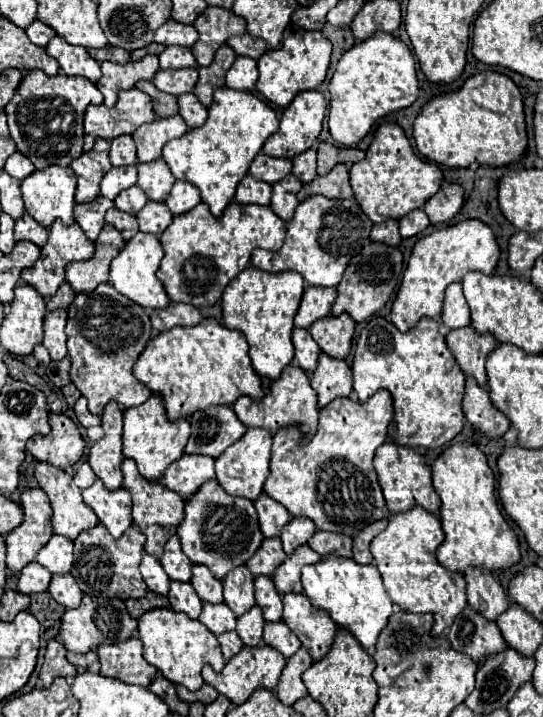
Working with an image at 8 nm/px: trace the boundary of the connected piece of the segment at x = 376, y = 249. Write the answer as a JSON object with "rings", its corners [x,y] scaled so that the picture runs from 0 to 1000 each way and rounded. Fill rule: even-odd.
{"rings":[[[681,339],[674,342],[637,372],[634,386],[626,392],[622,403],[622,414],[611,425],[611,439],[630,439],[641,437],[656,450],[674,448],[678,442],[685,442],[689,437],[696,437],[715,417],[722,414],[722,409],[729,406],[729,400],[740,392],[740,375],[744,375],[744,364],[740,364],[740,353],[726,344],[715,344],[707,339]]]}

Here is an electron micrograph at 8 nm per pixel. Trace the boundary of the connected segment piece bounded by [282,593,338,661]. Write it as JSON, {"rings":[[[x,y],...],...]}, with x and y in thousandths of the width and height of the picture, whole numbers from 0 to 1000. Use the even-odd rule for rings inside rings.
{"rings":[[[530,827],[519,833],[519,866],[552,891],[556,902],[571,911],[575,922],[589,922],[608,908],[622,874],[600,855],[578,852],[560,827]]]}

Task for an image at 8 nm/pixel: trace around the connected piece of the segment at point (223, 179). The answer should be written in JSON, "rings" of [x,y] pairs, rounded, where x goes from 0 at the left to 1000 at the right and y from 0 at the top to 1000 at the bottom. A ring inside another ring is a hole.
{"rings":[[[409,121],[394,127],[394,141],[387,146],[379,172],[346,183],[324,197],[309,197],[302,202],[298,222],[309,227],[324,250],[365,261],[372,283],[383,286],[394,303],[405,303],[431,278],[438,255],[457,244],[460,227],[483,211],[486,197],[508,183],[512,163],[494,144],[464,130]]]}

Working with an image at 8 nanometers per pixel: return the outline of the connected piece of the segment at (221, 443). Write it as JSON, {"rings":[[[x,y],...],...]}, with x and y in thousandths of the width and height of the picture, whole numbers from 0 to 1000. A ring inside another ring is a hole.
{"rings":[[[387,568],[379,573],[365,573],[350,584],[354,607],[343,629],[350,635],[383,635],[401,640],[446,604],[453,604],[453,593],[446,593],[427,573],[427,568]]]}

